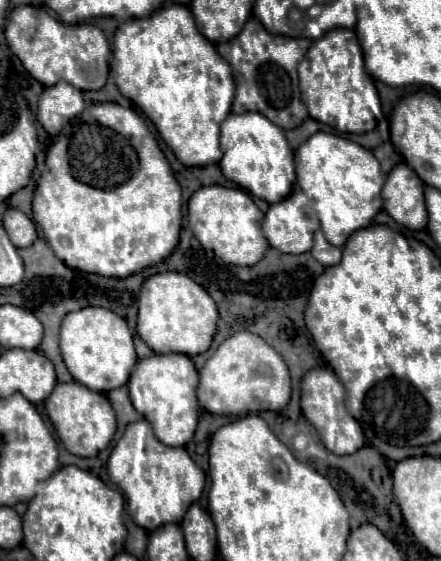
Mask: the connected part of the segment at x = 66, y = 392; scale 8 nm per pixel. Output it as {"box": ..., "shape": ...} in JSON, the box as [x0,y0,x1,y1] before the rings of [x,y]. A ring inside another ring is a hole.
{"box":[45,382,117,456],"shape":[[[69,382],[69,384],[57,384],[55,390],[51,392],[51,396],[45,400],[45,410],[47,416],[59,436],[59,440],[63,442],[63,446],[75,454],[75,456],[97,456],[101,450],[105,450],[117,430],[115,424],[115,412],[107,400],[105,394],[101,392],[93,392],[77,382]]]}

